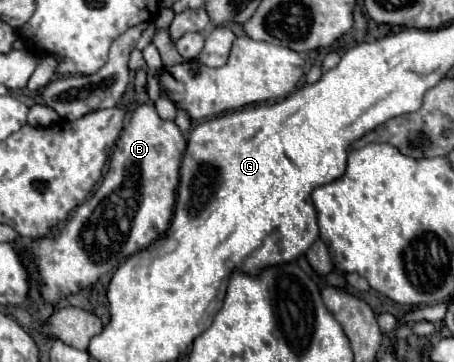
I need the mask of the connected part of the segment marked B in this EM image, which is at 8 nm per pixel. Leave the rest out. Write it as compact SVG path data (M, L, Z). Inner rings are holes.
M154 103L136 107L128 127L116 141L108 173L94 197L84 201L70 215L60 235L54 239L44 237L30 245L42 277L40 293L46 301L58 303L62 297L96 283L104 273L114 271L126 257L148 247L168 229L176 203L178 169L184 151L186 139L174 121L160 119ZM168 175L172 177L172 201Z

